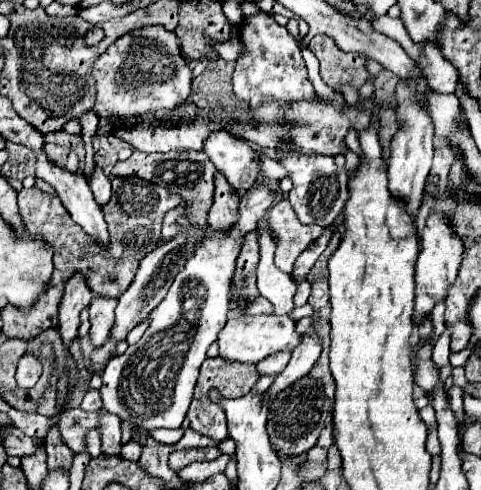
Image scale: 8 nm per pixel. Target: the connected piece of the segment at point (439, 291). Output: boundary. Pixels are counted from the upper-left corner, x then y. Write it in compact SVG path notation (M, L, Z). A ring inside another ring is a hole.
M430 214L426 220L426 228L420 236L420 254L416 262L416 300L414 300L414 324L420 326L422 320L432 312L432 308L446 298L460 262L462 262L462 252L464 244L456 236L456 232L450 228L450 220L446 220L446 214Z

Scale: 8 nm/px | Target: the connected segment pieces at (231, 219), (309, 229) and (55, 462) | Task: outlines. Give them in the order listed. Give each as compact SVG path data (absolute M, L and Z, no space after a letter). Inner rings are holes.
M216 172L216 192L214 202L208 212L208 226L210 230L230 230L234 222L238 222L238 194L230 190L230 184L226 178Z
M280 200L268 210L268 226L278 238L274 264L282 272L290 272L298 254L324 230L322 226L306 226L298 222L298 216L288 200Z
M50 430L46 440L44 440L44 450L48 454L48 468L50 470L66 470L70 472L72 468L72 460L74 460L74 452L62 442L58 430Z

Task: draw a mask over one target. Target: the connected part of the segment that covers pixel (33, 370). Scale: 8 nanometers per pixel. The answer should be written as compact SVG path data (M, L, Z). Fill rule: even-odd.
M26 354L20 358L20 364L18 364L18 372L16 372L16 382L18 386L22 388L32 388L38 378L42 374L42 364L38 358L34 358L32 354Z

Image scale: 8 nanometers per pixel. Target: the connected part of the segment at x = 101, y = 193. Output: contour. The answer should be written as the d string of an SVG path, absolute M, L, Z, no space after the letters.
M94 166L94 172L88 176L88 184L90 184L90 190L94 192L96 202L100 206L106 206L106 202L110 200L110 180L100 166Z

